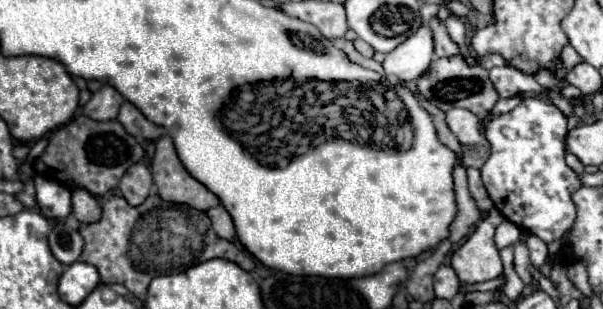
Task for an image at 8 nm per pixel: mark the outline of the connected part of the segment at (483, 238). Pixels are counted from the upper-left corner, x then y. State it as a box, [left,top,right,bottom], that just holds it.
[451,208,503,284]

